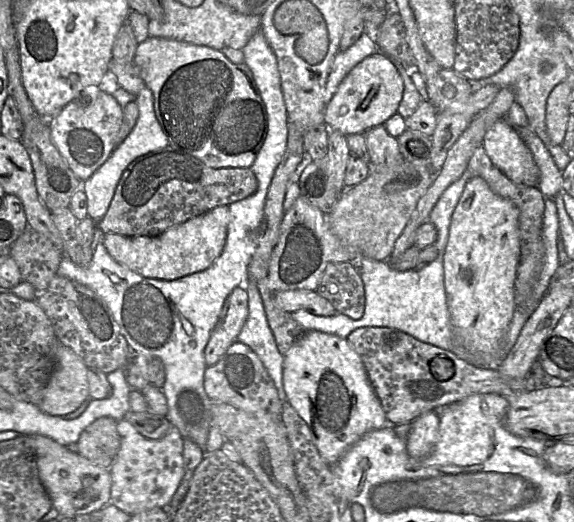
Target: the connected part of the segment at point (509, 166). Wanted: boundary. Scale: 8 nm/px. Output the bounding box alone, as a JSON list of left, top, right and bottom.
[482,119,540,186]

